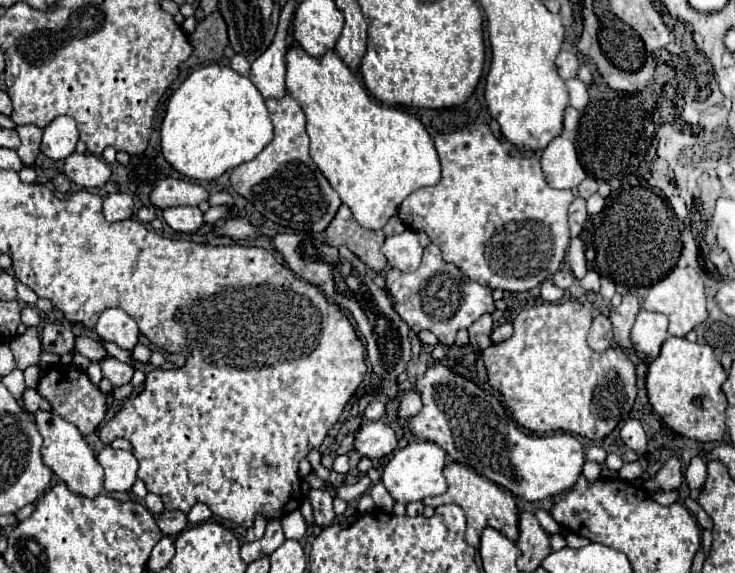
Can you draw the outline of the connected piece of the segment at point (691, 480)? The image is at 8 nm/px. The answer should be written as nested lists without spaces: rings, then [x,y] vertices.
[[[696,456],[692,458],[690,466],[686,468],[686,482],[690,488],[702,488],[704,486],[704,480],[706,480],[706,460]]]

